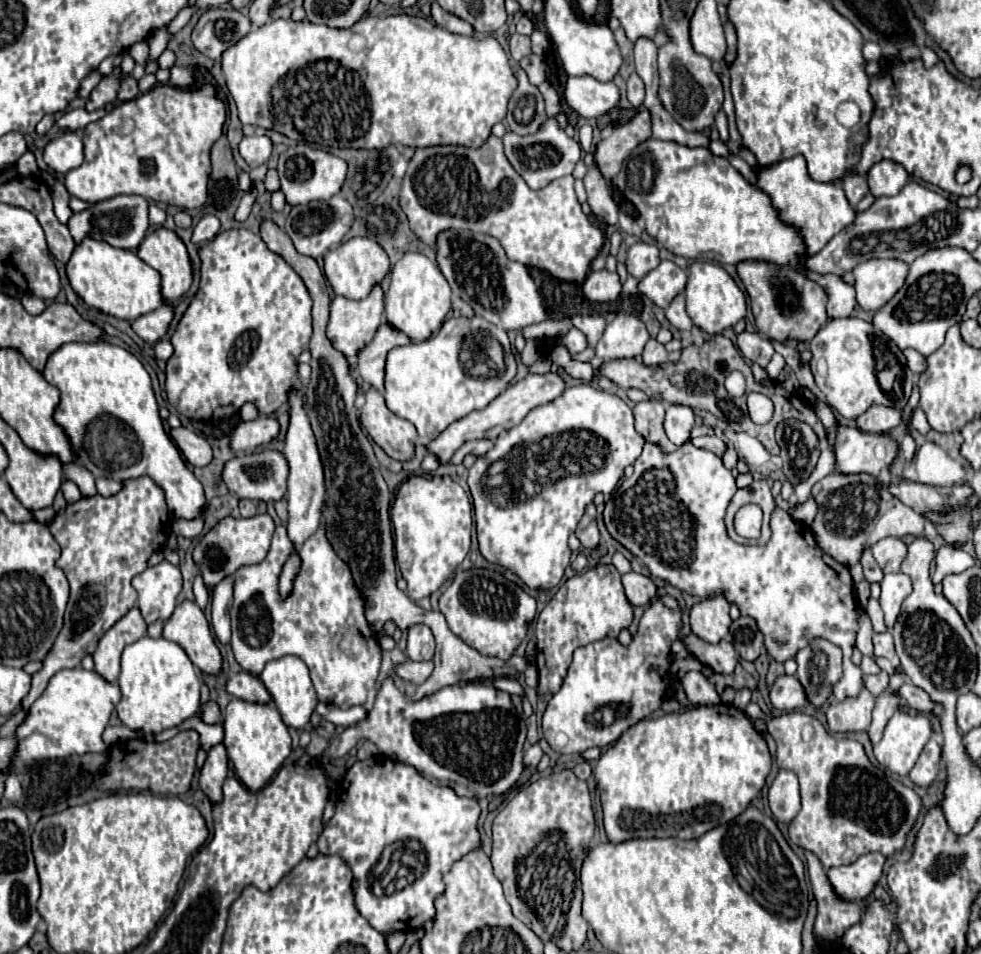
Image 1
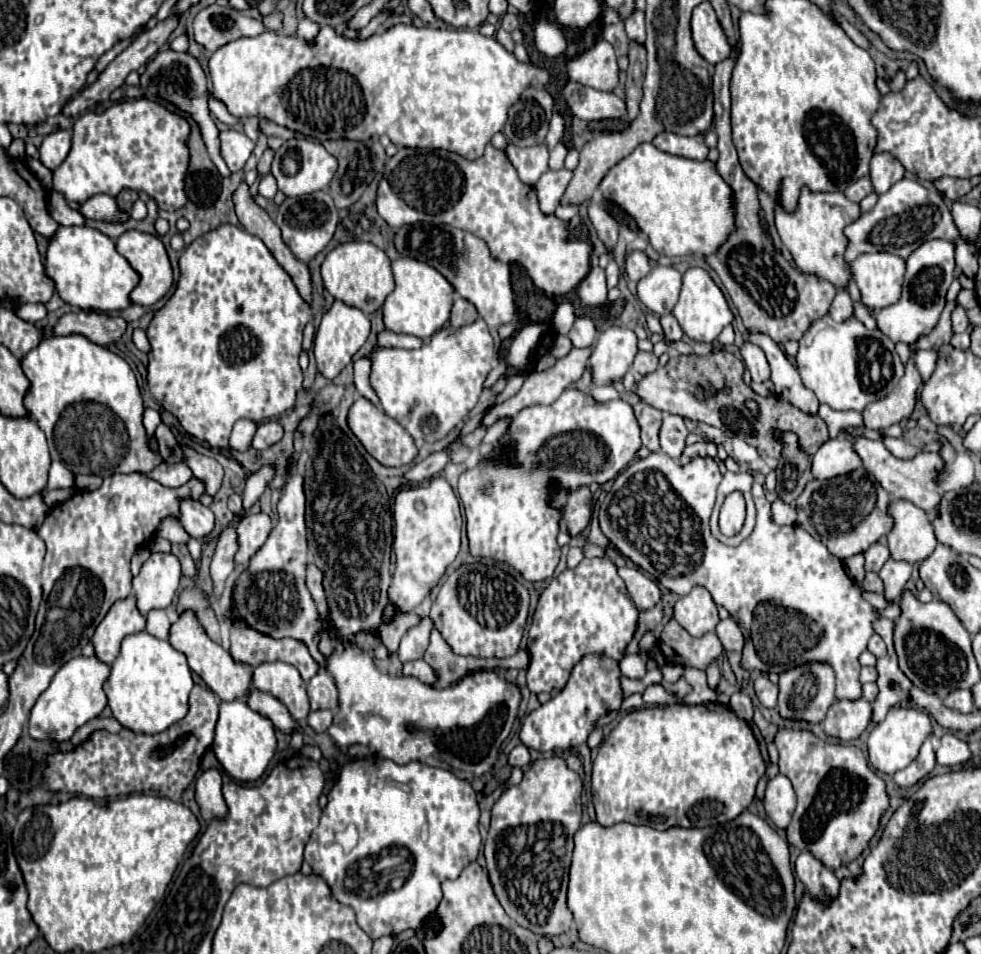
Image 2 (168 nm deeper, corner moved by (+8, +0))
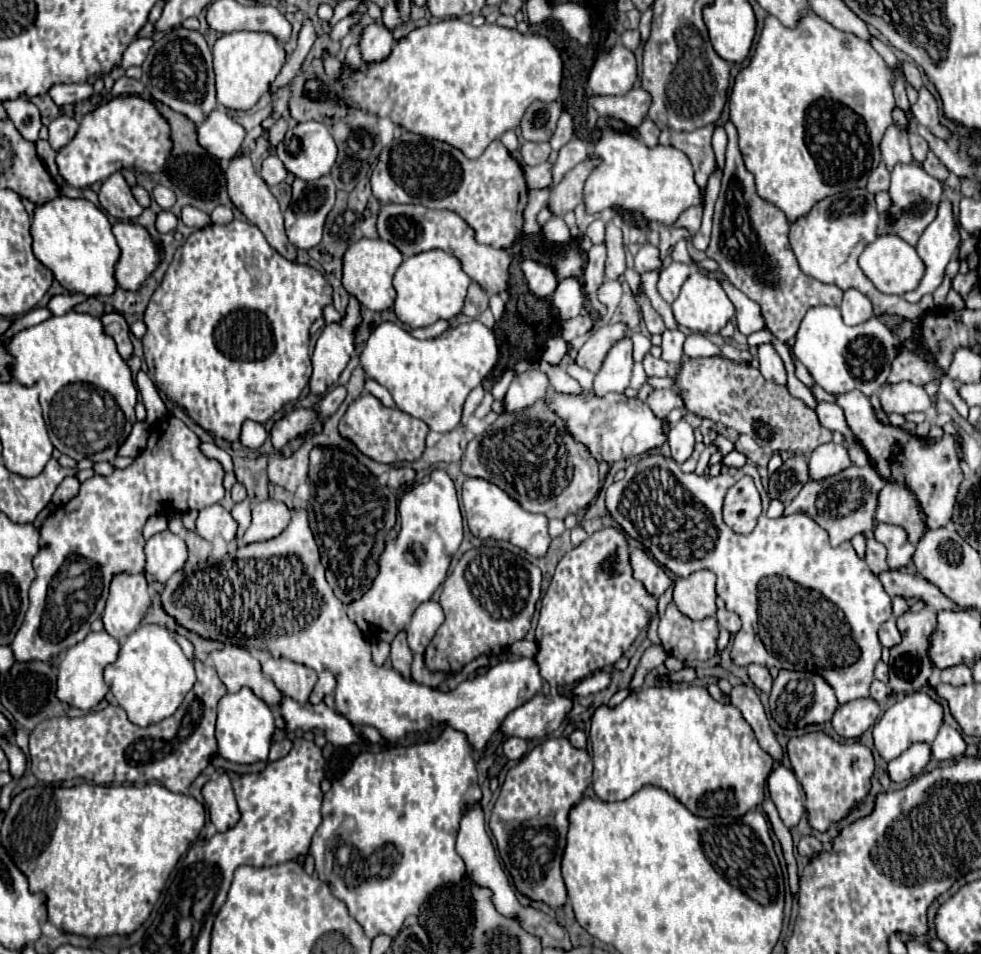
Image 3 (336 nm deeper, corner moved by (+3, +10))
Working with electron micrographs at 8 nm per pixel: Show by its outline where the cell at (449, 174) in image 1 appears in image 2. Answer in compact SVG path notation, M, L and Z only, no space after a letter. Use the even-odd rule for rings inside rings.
M491 144L485 148L485 156L473 162L447 150L399 148L397 154L387 160L383 178L379 180L377 212L395 230L401 228L403 224L415 224L415 222L449 224L467 230L487 242L489 252L495 260L521 264L527 270L529 278L533 278L533 284L539 290L543 290L547 296L561 296L571 292L589 272L591 244L581 240L569 240L567 222L561 222L557 216L543 216L537 204L535 190L519 182L517 172L513 164L507 160L505 152L493 148Z

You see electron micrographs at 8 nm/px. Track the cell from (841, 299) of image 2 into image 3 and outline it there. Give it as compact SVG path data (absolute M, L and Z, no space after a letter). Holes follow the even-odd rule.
M854 288L844 292L844 300L842 300L840 312L842 312L842 318L844 318L844 322L848 326L862 324L862 322L866 322L866 320L870 320L874 316L870 300L862 292L858 292Z

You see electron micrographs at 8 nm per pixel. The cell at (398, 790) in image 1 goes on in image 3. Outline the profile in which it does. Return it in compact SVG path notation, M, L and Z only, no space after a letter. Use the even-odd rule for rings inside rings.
M446 728L434 742L362 752L350 770L342 778L334 780L332 788L324 794L322 824L318 826L310 846L318 878L330 886L336 898L346 902L350 914L360 922L370 938L378 934L396 938L406 916L418 914L430 892L442 884L460 882L464 878L466 864L456 852L456 834L466 810L480 800L482 790L478 786L472 748L466 742L466 736L456 730ZM336 832L340 832L340 836L337 842L332 842ZM342 843L352 846L348 866L340 866L336 860L336 850Z

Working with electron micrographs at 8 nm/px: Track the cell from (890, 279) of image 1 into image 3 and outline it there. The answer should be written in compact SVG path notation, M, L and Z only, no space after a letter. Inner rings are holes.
M880 234L872 244L866 246L866 250L860 256L860 268L882 294L902 296L914 290L918 286L918 278L922 278L922 260L916 254L916 248L892 234Z

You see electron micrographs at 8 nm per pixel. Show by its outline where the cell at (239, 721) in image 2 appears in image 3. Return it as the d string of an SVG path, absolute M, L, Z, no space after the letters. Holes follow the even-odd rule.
M242 688L236 693L227 693L218 703L216 720L218 754L230 762L254 764L266 760L274 730L276 724L270 706L248 688Z

